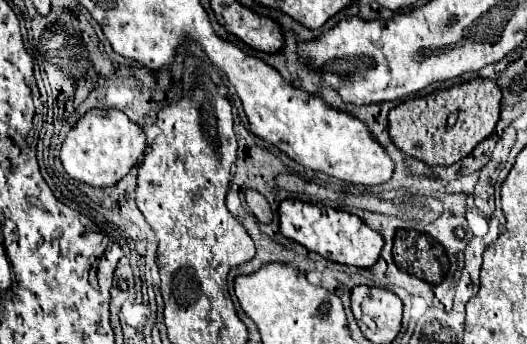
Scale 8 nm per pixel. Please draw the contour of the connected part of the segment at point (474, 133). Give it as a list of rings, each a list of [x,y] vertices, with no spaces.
[[[476,77],[450,89],[432,91],[426,97],[414,97],[390,111],[392,141],[410,157],[426,165],[452,165],[468,157],[474,147],[490,137],[500,115],[502,91],[496,81]]]

